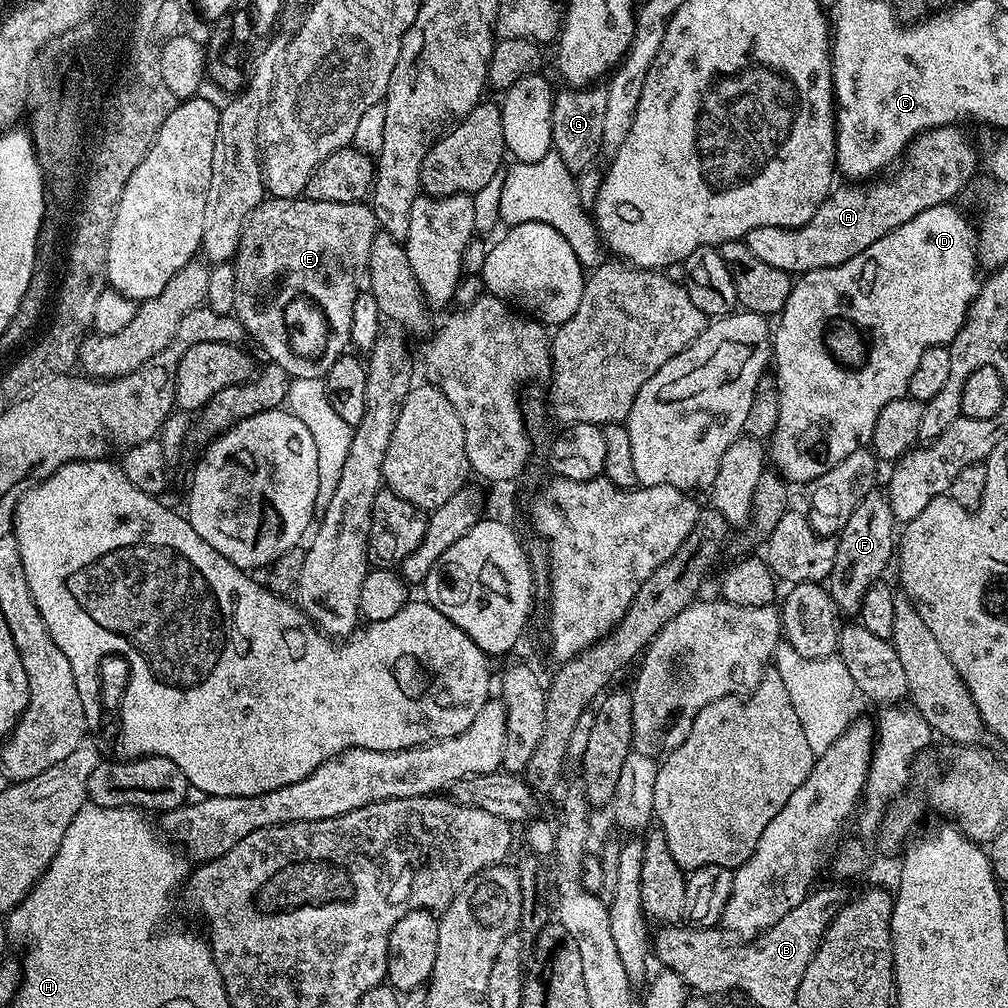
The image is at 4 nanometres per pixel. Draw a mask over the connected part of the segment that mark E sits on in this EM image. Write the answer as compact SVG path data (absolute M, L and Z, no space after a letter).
M266 198L248 215L234 257L234 315L245 333L253 336L257 346L268 355L267 359L282 366L291 379L323 379L328 371L327 359L334 361L349 351L354 302L361 291L371 243L377 233L376 215L364 202L343 204L307 198Z

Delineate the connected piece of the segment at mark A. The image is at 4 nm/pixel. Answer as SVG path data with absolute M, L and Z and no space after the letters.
M949 126L921 132L905 148L902 159L891 174L867 182L845 183L845 188L837 187L820 203L814 218L802 227L751 228L742 238L744 244L750 246L762 262L778 266L778 270L789 274L838 266L854 258L854 254L862 254L866 246L878 242L878 238L902 226L902 222L910 222L910 218L922 214L922 210L955 201L955 196L975 178L976 144L962 129Z

